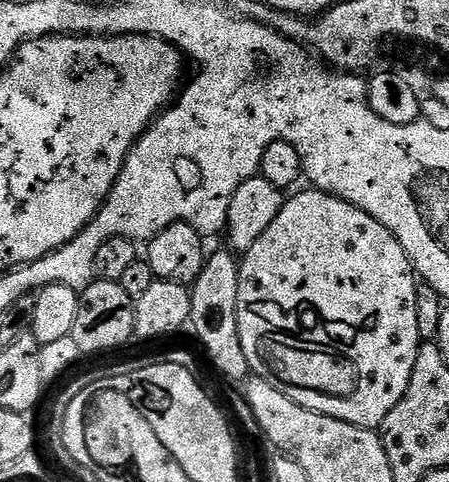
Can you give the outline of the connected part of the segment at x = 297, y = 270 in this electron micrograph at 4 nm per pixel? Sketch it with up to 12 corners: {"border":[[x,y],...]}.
{"border":[[297,190],[238,266],[248,370],[376,429],[418,276],[370,213]]}

